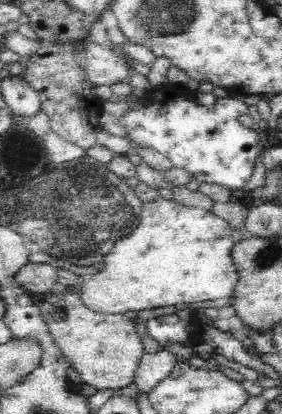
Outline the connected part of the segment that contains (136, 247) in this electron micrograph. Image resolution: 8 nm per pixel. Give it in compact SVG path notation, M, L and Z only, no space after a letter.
M160 196L156 200L144 202L138 216L138 224L130 235L124 235L104 256L104 268L87 276L84 282L72 287L80 296L82 304L100 315L124 315L126 312L154 310L164 306L179 306L206 300L235 301L236 284L238 284L238 267L232 259L232 246L235 246L233 228L229 223L199 207L185 206L176 200L166 200Z

